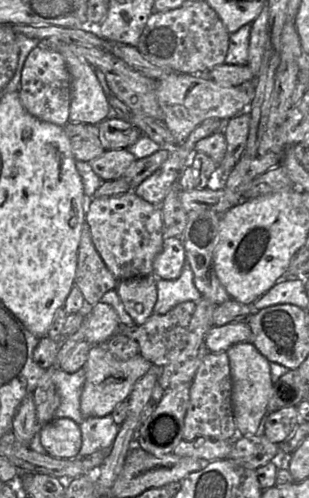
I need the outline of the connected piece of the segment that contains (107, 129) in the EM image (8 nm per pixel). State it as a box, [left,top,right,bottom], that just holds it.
[97,117,143,151]

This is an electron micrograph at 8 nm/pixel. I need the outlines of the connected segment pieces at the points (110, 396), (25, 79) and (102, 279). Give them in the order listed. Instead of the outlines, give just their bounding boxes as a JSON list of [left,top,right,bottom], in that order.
[[80,346,152,419],[19,46,71,127],[74,222,118,306]]

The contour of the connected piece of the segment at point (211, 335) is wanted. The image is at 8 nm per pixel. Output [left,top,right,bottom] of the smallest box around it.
[206,321,252,353]

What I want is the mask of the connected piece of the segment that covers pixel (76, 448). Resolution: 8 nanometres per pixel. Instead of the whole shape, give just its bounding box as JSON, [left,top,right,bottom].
[39,418,82,460]

